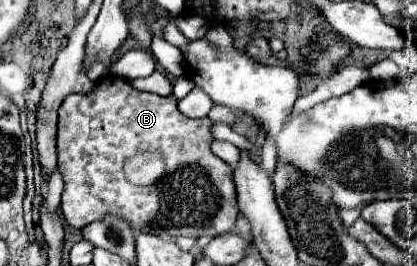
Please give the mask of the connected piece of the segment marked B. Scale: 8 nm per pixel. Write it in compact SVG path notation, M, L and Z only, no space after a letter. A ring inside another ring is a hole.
M107 74L103 76L95 88L95 92L89 92L89 94L71 94L63 100L61 108L59 108L59 134L57 134L57 154L59 154L59 172L63 176L63 182L65 182L65 190L63 190L63 196L61 196L61 214L65 218L65 222L73 228L83 228L87 224L91 224L93 220L103 220L107 214L109 216L119 216L123 220L129 222L129 226L135 230L135 232L147 232L147 234L161 234L161 232L167 232L169 236L217 236L217 234L223 234L223 232L229 232L233 226L235 226L235 218L233 218L233 170L229 164L225 164L221 158L217 158L213 152L211 152L211 142L213 142L213 134L211 134L211 126L213 122L209 118L199 118L199 120L191 120L187 118L185 114L179 112L177 108L177 98L175 96L167 96L167 100L159 100L157 94L151 94L151 92L141 92L141 90L135 90L131 86L129 80L125 78L119 78L115 74ZM145 150L151 150L151 152L159 152L163 158L165 158L165 174L153 184L153 186L135 186L131 182L127 182L125 174L123 174L123 166L125 166L125 160L137 152L145 152Z

